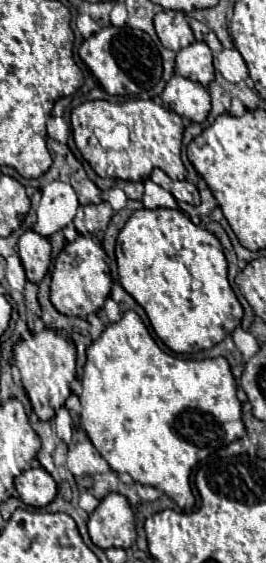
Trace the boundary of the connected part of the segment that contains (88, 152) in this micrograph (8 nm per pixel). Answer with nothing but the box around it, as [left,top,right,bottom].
[72,100,186,182]

